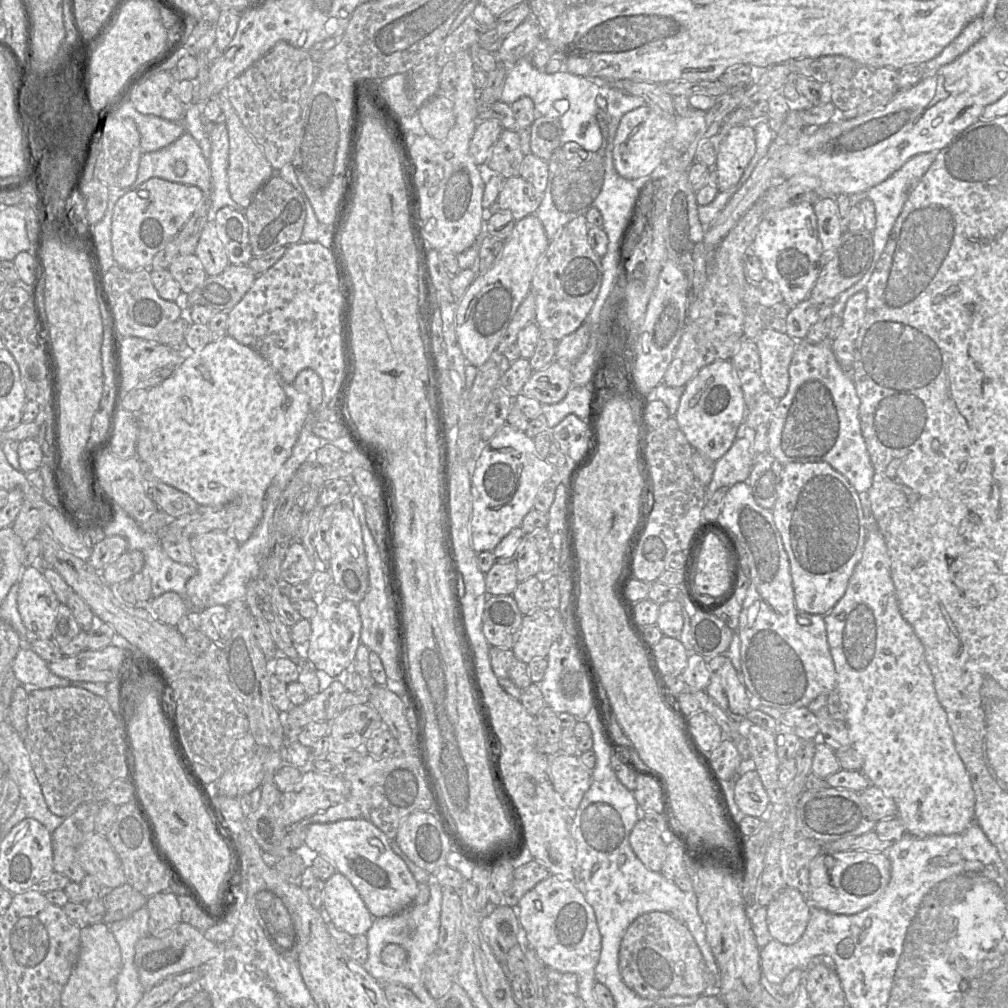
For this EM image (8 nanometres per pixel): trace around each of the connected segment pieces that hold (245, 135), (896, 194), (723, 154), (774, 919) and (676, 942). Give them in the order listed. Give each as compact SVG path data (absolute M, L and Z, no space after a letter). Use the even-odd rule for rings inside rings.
M220 92L210 100L215 100L218 103L228 131L228 191L231 198L242 208L246 209L250 205L256 191L274 175L274 169L266 159L262 149L242 124L232 104L228 100L226 92Z
M933 150L931 152L917 154L906 161L897 171L890 175L886 180L876 186L871 187L863 192L847 195L850 205L859 205L863 199L870 199L875 207L875 228L872 232L873 237L873 258L868 268L867 274L872 274L876 263L879 260L892 228L901 213L903 205L907 200L908 195L929 169L940 150Z
M741 124L729 131L720 142L715 163L719 191L726 191L738 183L755 152L755 132L752 127Z
M786 887L766 906L766 910L771 939L792 945L807 927L811 904L797 889Z
M665 912L643 914L629 925L621 941L619 971L627 987L646 999L718 995L717 979L707 969L692 934L684 924ZM713 985L717 985L717 991L712 991Z

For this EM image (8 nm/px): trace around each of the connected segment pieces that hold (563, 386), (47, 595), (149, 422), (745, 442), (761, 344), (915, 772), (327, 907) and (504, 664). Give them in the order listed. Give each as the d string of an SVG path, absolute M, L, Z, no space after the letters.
M553 361L548 367L534 371L521 393L541 404L555 404L565 398L572 386L571 366L562 366Z
M33 566L23 569L19 577L17 609L31 639L51 639L59 601L42 572Z
M229 334L218 341L207 344L196 352L186 352L185 360L176 367L174 372L160 385L149 388L147 399L136 414L138 421L151 432L152 450L148 460L143 464L145 469L156 478L190 496L198 505L223 506L228 504L234 508L233 527L230 530L232 536L241 545L252 535L263 515L263 500L266 490L273 478L288 459L295 445L299 433L308 418L310 408L307 397L300 393L292 383L286 383L272 365L253 348L239 343Z
M746 436L736 438L731 448L715 462L712 480L706 487L706 501L721 487L747 482L752 466L751 442Z
M764 328L755 339L764 388L776 400L782 399L788 392L789 367L796 342L786 333L769 328Z
M876 528L866 536L861 560L855 567L843 597L824 615L837 686L845 705L845 723L851 745L863 757L861 772L871 785L892 798L906 834L924 838L961 834L975 822L975 795L969 774L956 751L947 713L938 701L934 678L924 647L912 626L903 618L890 571L890 556Z
M338 871L325 881L321 911L326 923L333 923L337 929L353 937L366 935L374 920L358 891L349 879Z
M489 647L490 664L504 691L519 699L532 683L528 675L528 666L519 660L512 649Z

